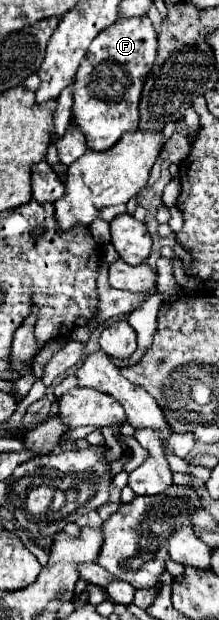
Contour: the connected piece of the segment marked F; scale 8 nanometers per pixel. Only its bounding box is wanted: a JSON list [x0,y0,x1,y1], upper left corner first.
[71,17,157,151]

